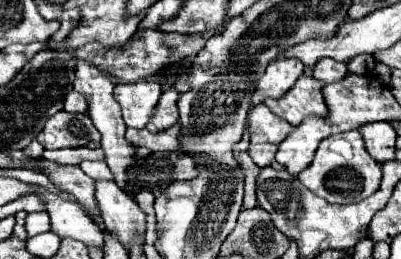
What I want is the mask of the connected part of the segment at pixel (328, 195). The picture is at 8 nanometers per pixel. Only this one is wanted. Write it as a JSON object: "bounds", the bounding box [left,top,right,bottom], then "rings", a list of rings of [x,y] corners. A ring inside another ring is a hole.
{"bounds":[298,131,382,205],"rings":[[[358,131],[338,133],[324,139],[316,151],[314,161],[298,175],[298,179],[316,195],[324,197],[328,203],[350,205],[360,203],[368,195],[376,193],[382,179],[380,165],[366,153],[362,135]]]}

